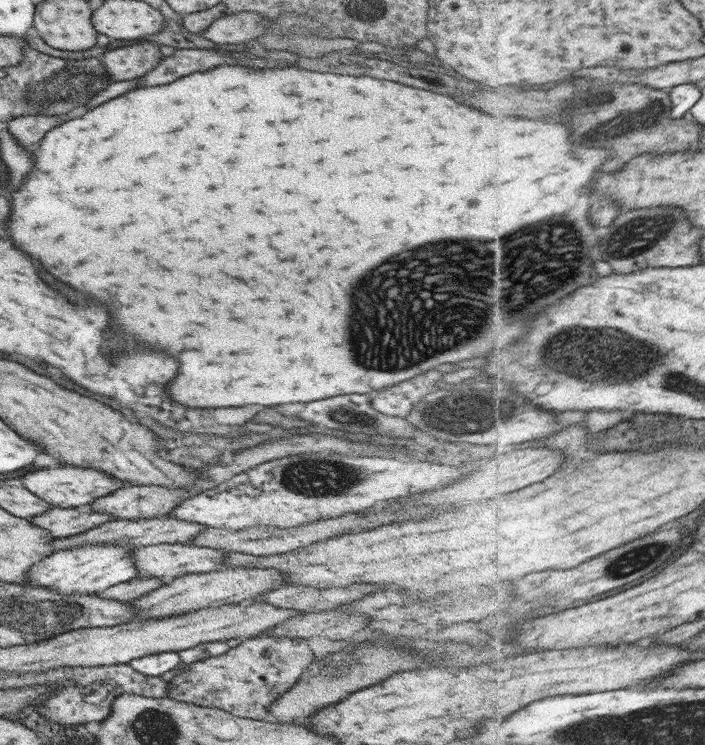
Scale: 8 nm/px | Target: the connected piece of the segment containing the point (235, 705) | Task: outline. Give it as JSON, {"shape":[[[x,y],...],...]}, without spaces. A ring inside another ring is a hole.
{"shape":[[[261,634],[228,648],[223,654],[187,664],[168,682],[167,697],[262,721],[271,701],[297,683],[299,674],[315,664],[313,658],[307,639]]]}

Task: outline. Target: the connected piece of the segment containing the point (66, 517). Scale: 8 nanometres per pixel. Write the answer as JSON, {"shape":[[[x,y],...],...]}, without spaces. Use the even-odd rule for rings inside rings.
{"shape":[[[53,508],[41,516],[31,518],[31,524],[47,530],[53,538],[73,536],[105,522],[115,520],[109,514],[86,511],[86,508]]]}

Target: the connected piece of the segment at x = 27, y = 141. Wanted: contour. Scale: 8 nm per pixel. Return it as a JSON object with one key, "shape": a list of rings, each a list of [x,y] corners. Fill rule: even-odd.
{"shape":[[[19,116],[7,121],[4,126],[7,128],[7,132],[13,136],[15,144],[17,146],[25,146],[27,148],[31,147],[31,144],[35,144],[37,140],[41,140],[41,136],[47,133],[47,130],[57,126],[57,120],[55,116]]]}

